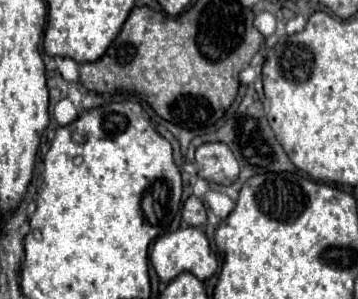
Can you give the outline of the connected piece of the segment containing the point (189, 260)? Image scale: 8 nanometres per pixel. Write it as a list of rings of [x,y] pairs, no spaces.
[[[186,227],[186,229],[176,229],[172,233],[166,233],[162,237],[156,239],[152,251],[150,251],[150,263],[154,265],[158,277],[164,283],[170,283],[170,279],[174,279],[176,275],[180,275],[182,271],[190,271],[192,275],[196,275],[198,279],[208,279],[216,273],[218,269],[218,259],[216,253],[212,253],[208,237],[204,235],[202,229],[198,227]]]

